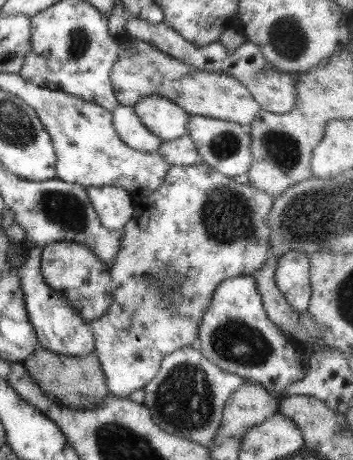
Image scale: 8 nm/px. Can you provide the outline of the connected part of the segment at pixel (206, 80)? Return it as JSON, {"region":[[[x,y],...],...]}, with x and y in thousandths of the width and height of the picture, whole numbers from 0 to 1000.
{"region":[[[380,80],[343,96],[337,115],[314,152],[314,180],[326,211],[346,230],[380,230],[405,213],[448,204],[541,252],[615,257],[688,276],[703,276],[739,241],[739,230],[688,180],[643,161],[561,152]]]}

